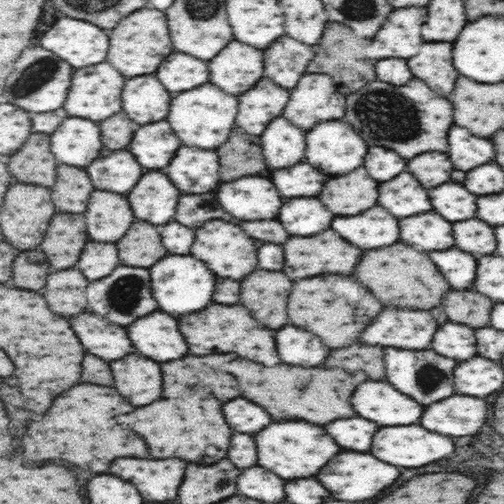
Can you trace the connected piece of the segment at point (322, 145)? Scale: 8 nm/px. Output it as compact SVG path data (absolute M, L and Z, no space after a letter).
M320 122L314 130L305 130L306 162L318 168L324 174L348 174L364 164L364 156L368 152L368 144L362 140L360 134L350 124L340 122Z

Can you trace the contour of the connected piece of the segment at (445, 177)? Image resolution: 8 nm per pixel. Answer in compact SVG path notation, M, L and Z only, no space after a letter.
M426 152L408 162L408 172L412 172L422 182L422 186L428 188L448 182L452 170L454 170L452 162L448 160L446 154L440 152Z

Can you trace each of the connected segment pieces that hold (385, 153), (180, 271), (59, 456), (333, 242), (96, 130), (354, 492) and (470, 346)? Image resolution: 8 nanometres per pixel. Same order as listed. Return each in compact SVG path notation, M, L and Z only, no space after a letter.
M370 148L370 154L364 166L372 178L376 178L378 182L386 182L406 170L406 160L398 156L394 150Z
M170 254L162 258L158 264L150 268L152 276L152 294L160 304L160 310L166 314L190 314L204 310L208 304L212 304L212 294L216 290L216 284L220 278L198 258L194 256L176 256Z
M80 384L64 394L60 394L50 410L42 416L42 420L34 422L28 426L24 444L26 454L36 454L36 456L24 456L28 462L38 462L38 460L66 460L72 462L84 470L90 472L108 472L110 464L116 458L148 458L150 450L146 442L130 428L118 424L114 420L116 414L130 414L134 406L126 402L114 388L106 386L92 386L92 384Z
M324 230L322 234L316 234L314 238L292 236L284 244L284 258L286 258L284 272L292 280L308 278L308 272L310 274L352 274L354 266L362 258L362 254L364 254L364 250L358 250L356 246L350 246L350 242L340 238L334 230Z
M66 118L50 138L52 154L70 166L90 166L102 150L100 126L86 118Z
M342 452L342 454L338 454L338 458L330 460L324 466L324 470L320 470L320 474L316 478L324 484L324 488L328 488L332 492L332 496L336 500L362 502L362 500L370 500L374 496L380 496L386 488L390 488L400 478L400 470L396 466L390 466L390 464L374 458L372 454Z
M454 322L442 324L438 334L434 334L432 350L452 360L460 360L460 362L474 358L478 354L474 330L464 324L454 324Z

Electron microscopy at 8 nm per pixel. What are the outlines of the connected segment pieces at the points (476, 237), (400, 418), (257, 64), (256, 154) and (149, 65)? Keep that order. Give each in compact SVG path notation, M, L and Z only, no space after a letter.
M466 220L466 222L454 222L454 238L456 246L470 254L494 254L496 242L494 242L494 230L482 220Z
M364 382L354 398L352 406L362 418L372 420L380 426L406 426L418 424L424 406L410 396L392 388L386 382Z
M230 42L210 60L210 80L228 94L244 94L264 76L262 50L242 42Z
M238 128L232 130L228 142L216 152L220 156L220 178L224 182L250 174L262 174L266 170L260 138L244 134Z
M142 8L134 14L122 18L122 22L110 34L108 62L128 78L156 72L160 62L168 54L172 54L172 40L170 40L170 32L168 32L168 20L166 20L164 12L160 12L160 10Z

